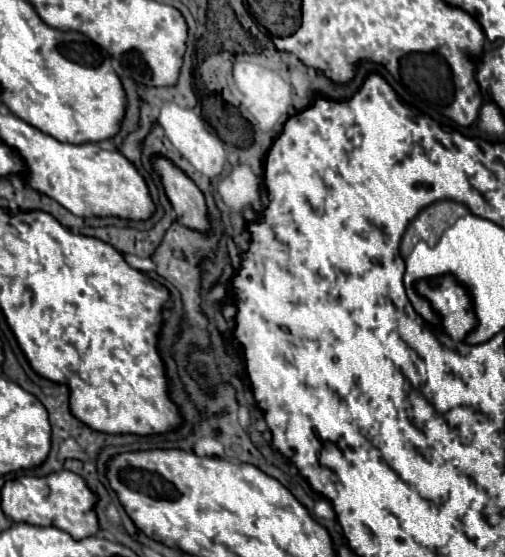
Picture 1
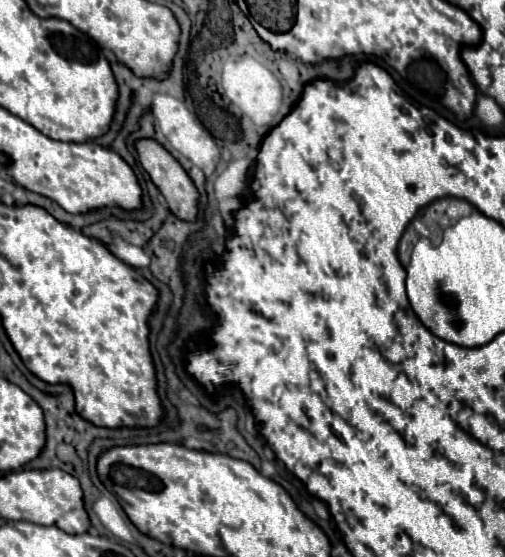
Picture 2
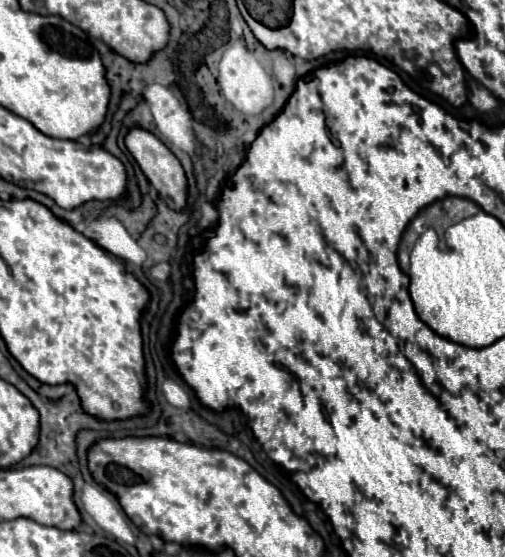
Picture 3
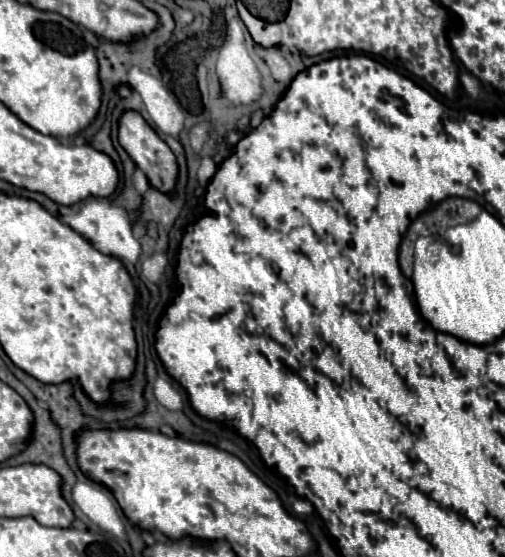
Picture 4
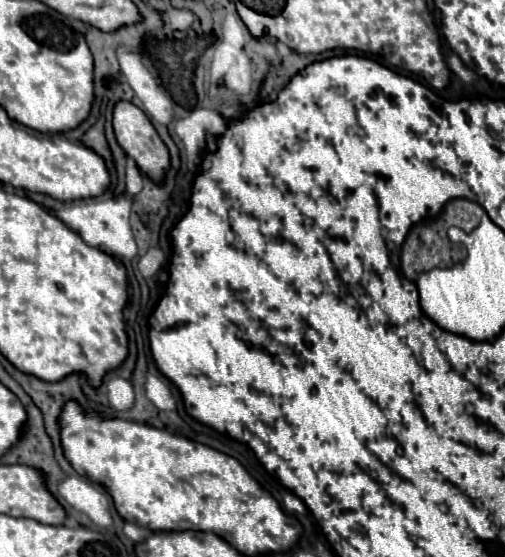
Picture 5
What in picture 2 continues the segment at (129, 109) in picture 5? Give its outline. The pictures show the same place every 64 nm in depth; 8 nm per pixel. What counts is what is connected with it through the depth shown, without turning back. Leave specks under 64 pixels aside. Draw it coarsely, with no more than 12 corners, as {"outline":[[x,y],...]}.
{"outline":[[138,138],[140,164],[180,220],[196,218],[198,192],[154,138]]}

